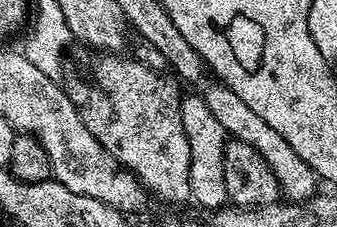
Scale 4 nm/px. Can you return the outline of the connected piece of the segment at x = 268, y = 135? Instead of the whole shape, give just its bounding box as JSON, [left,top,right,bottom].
[203,82,319,203]

